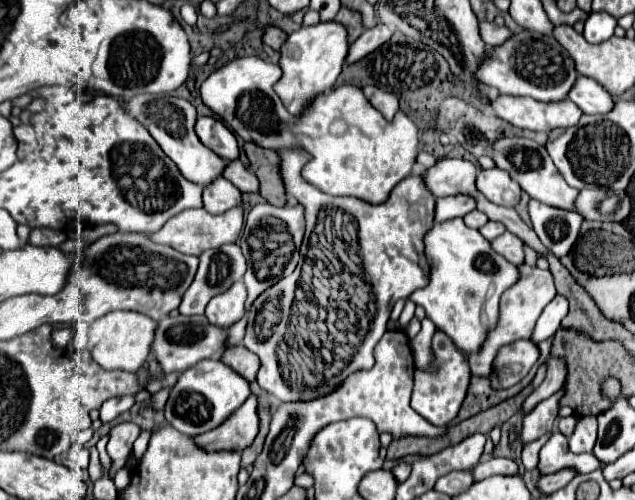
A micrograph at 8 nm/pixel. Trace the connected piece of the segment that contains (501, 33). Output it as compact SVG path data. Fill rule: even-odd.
M480 20L478 22L478 28L480 28L480 38L488 44L488 46L498 46L498 42L504 42L512 32L506 28L506 26L496 26L494 22L486 22L486 20Z

